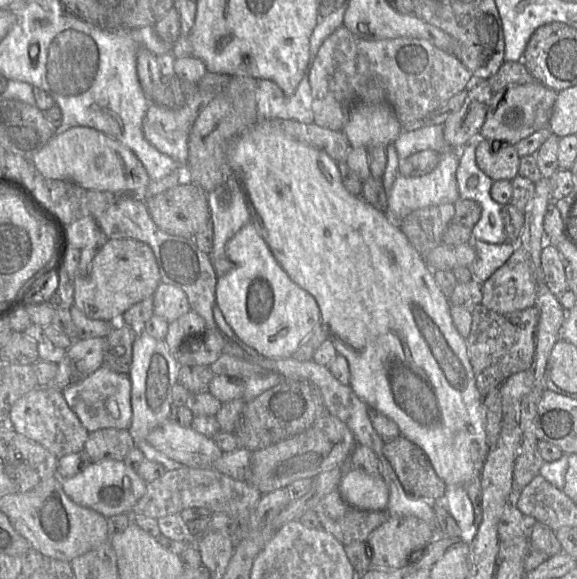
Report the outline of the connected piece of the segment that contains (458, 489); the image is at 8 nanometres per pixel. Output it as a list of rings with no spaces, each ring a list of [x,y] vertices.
[[[447,485],[444,495],[434,502],[451,514],[461,531],[473,524],[474,508],[463,486]]]

